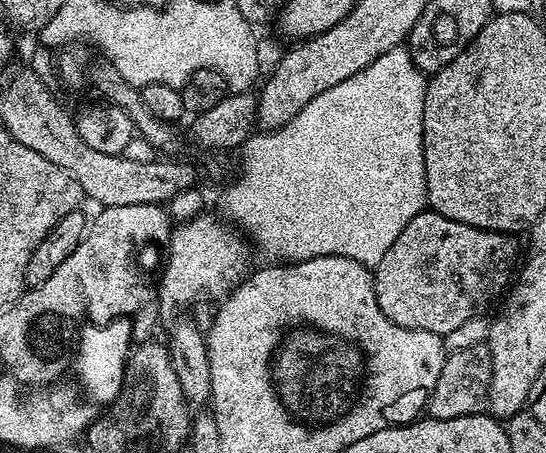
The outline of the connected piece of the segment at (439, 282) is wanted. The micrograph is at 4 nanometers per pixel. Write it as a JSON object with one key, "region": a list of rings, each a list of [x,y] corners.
{"region":[[[424,209],[420,215],[413,217],[413,221],[409,221],[409,225],[405,225],[405,229],[401,229],[401,237],[397,237],[397,241],[385,249],[385,257],[381,257],[379,264],[373,268],[375,296],[377,305],[381,305],[381,313],[385,313],[393,325],[401,325],[405,329],[442,336],[453,333],[453,329],[483,313],[499,294],[504,294],[505,288],[512,282],[521,251],[515,248],[511,239],[514,238],[502,231],[477,229],[436,211]]]}

